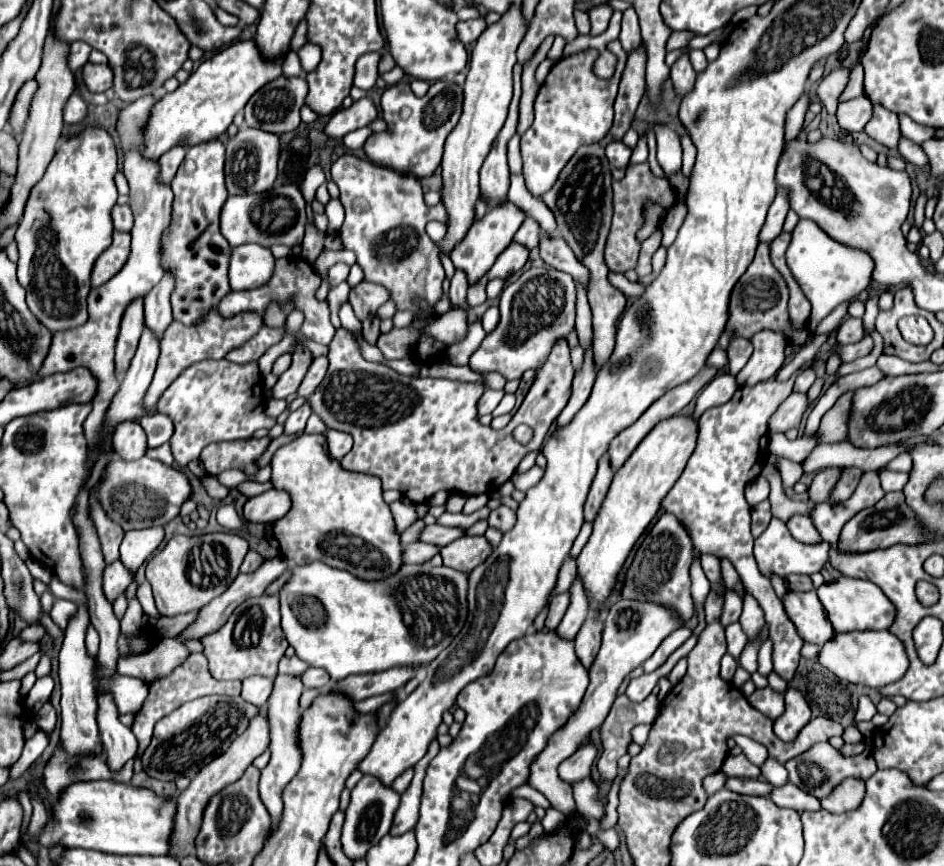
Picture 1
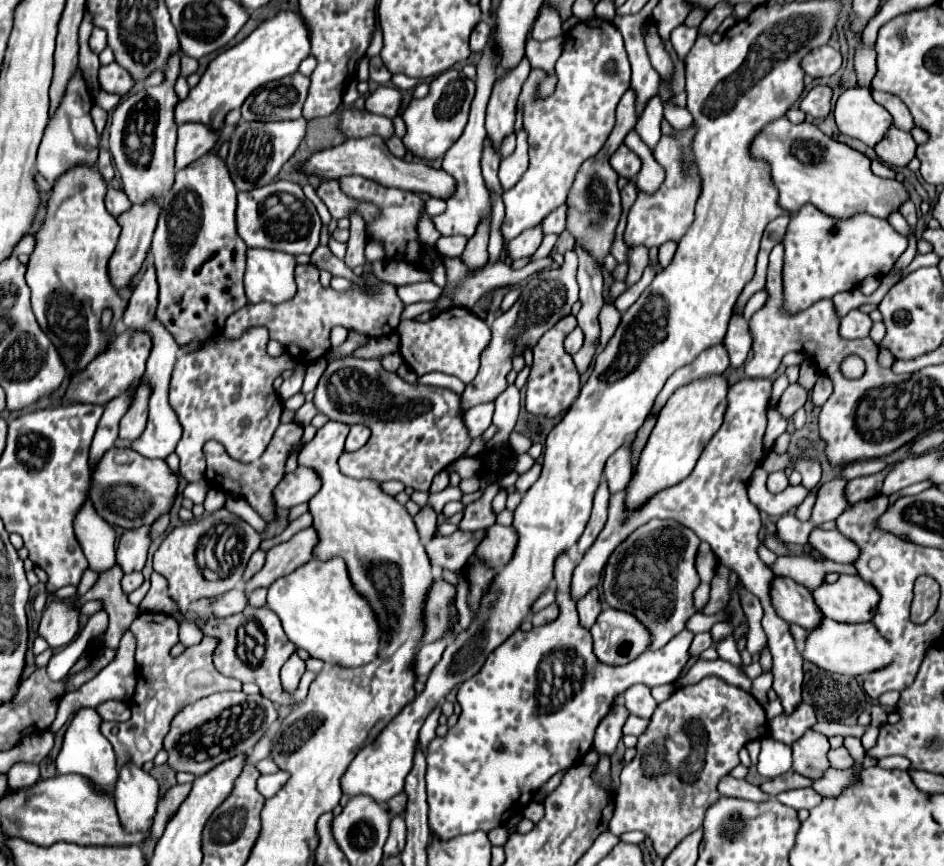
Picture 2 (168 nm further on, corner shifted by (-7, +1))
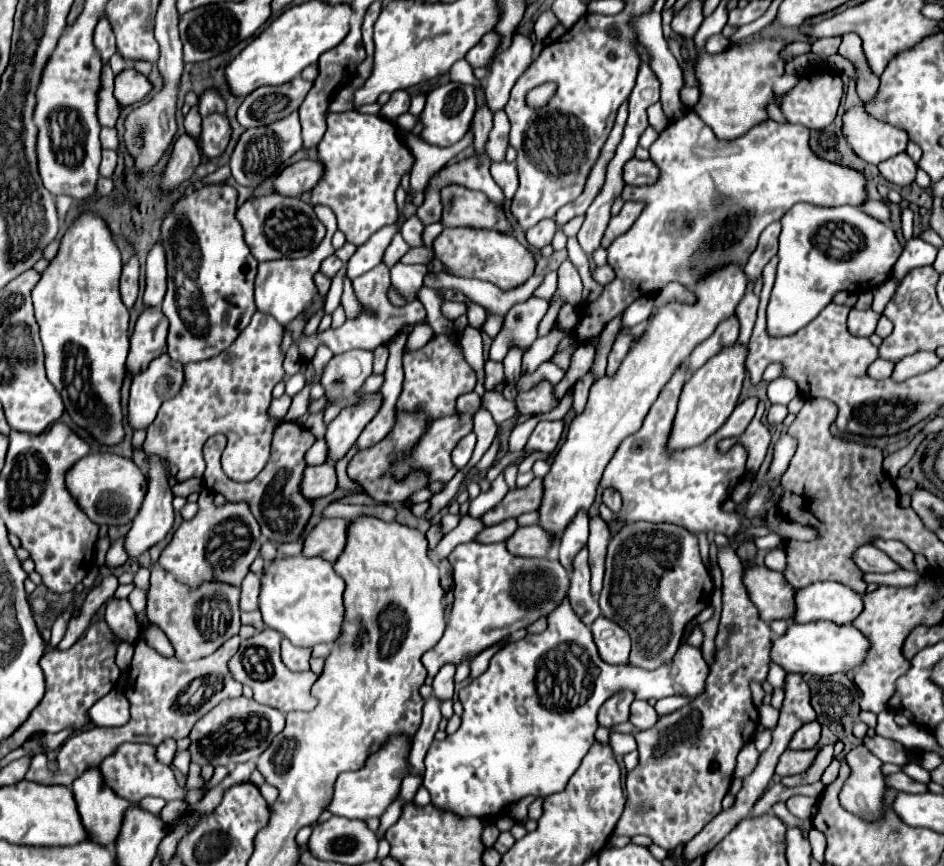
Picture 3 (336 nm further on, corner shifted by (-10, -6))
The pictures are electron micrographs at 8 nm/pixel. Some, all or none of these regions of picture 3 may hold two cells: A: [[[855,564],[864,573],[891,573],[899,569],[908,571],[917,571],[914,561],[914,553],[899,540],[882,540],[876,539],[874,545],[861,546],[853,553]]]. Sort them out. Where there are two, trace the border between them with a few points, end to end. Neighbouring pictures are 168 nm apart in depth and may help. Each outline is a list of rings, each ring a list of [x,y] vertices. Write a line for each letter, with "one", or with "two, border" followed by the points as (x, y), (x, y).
A: two, border (874, 544), (888, 555), (902, 568)

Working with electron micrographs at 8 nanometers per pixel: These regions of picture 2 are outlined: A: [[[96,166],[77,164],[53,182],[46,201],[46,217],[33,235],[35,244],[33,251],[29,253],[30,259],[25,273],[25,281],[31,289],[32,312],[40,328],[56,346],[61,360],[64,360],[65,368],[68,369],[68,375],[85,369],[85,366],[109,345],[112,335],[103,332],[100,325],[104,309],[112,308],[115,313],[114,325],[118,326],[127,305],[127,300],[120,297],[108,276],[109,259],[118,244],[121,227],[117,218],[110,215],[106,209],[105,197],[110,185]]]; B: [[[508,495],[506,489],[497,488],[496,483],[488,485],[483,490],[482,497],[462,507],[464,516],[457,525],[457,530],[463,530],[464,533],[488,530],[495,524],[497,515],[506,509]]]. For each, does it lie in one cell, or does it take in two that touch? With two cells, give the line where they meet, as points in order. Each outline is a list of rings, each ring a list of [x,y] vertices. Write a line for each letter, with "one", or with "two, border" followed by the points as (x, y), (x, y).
A: one
B: two, border (497, 488), (496, 493), (491, 499), (491, 509), (496, 515)

